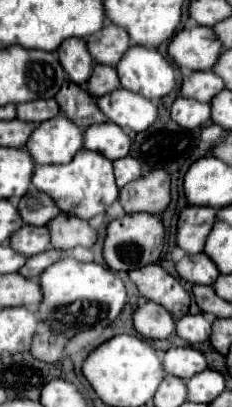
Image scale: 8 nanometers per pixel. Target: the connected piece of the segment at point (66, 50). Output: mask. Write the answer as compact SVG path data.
M71 37L71 39L63 41L63 45L59 45L57 53L59 53L59 61L61 61L65 73L71 77L71 81L77 85L83 85L93 71L93 59L87 51L87 43L79 37Z

